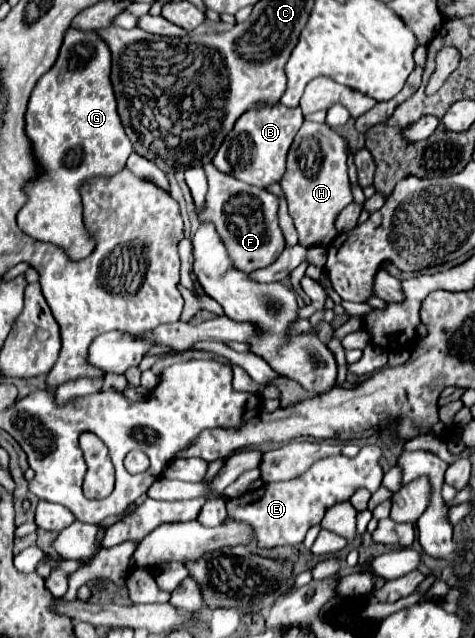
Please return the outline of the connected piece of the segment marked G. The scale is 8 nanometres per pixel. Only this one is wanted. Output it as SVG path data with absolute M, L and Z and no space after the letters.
M71 27L65 33L57 63L37 81L25 115L25 131L39 159L41 175L35 183L29 183L29 201L19 211L17 223L23 233L61 247L73 261L89 257L95 249L95 241L87 233L81 217L81 183L97 175L115 175L133 153L117 115L109 73L111 55L107 43L97 31Z

